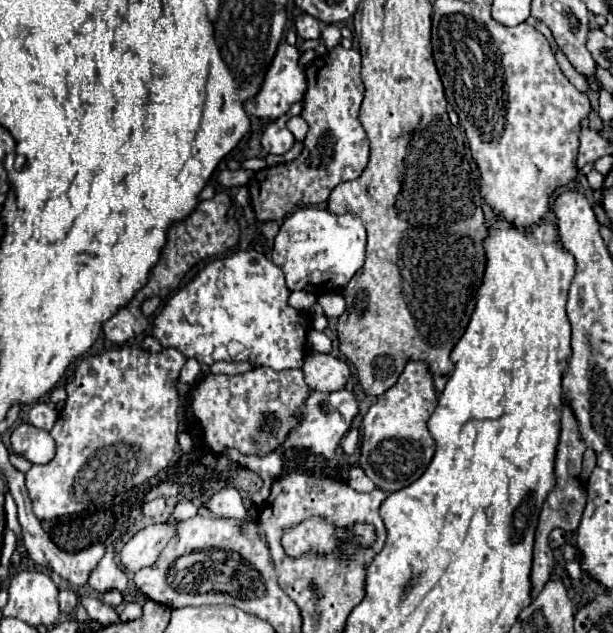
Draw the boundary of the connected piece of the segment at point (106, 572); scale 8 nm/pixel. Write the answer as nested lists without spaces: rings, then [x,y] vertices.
[[[113,536],[110,537],[107,544],[106,553],[102,556],[102,560],[98,562],[96,570],[90,574],[90,580],[88,584],[104,594],[104,592],[110,592],[110,590],[118,590],[118,592],[124,592],[126,586],[128,586],[128,576],[126,572],[118,566],[116,562],[116,542],[119,538]]]

